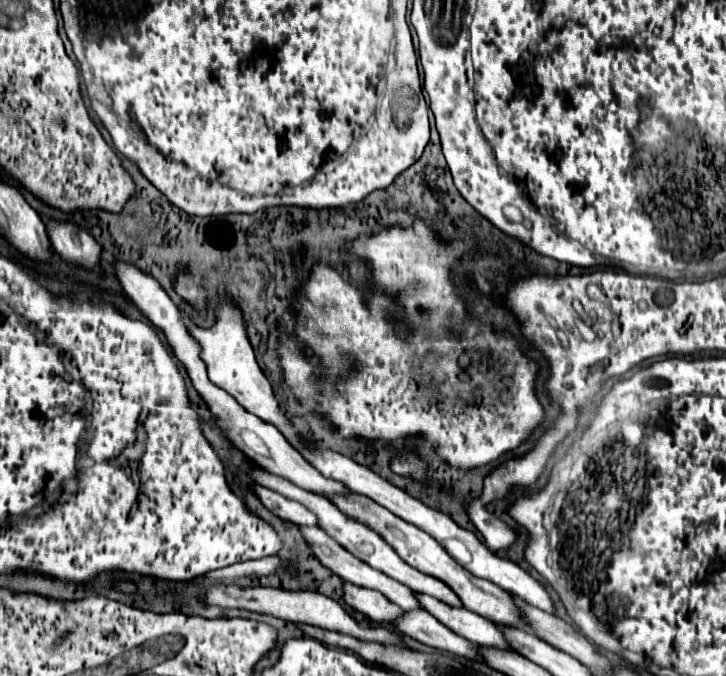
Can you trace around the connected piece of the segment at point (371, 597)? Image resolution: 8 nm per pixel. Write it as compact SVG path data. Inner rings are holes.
M345 584L345 602L369 616L373 622L381 624L395 624L403 616L403 610L397 604L389 602L381 592L361 586Z

